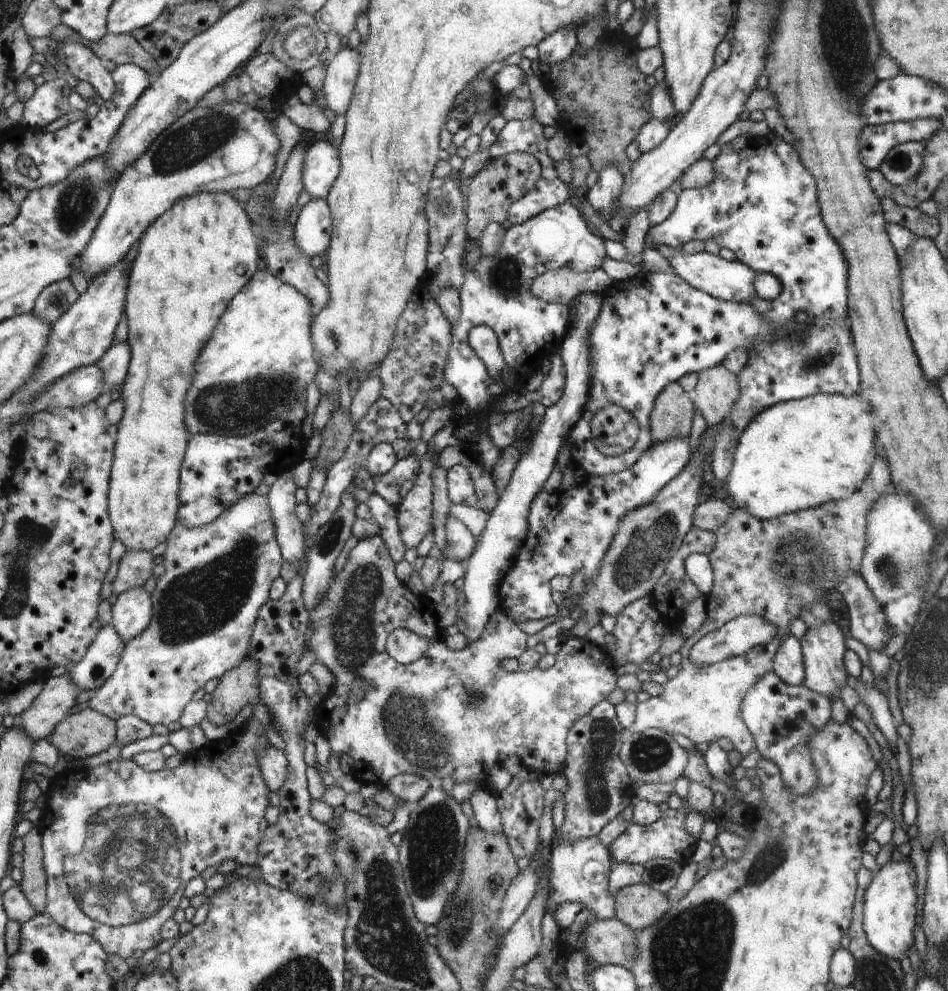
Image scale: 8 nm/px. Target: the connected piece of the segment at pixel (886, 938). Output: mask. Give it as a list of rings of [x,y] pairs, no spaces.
[[[889,860],[872,878],[872,883],[864,892],[863,903],[863,930],[867,934],[868,943],[881,954],[886,954],[890,958],[900,961],[912,948],[914,944],[914,916],[916,915],[916,872],[912,868],[913,864],[903,861]]]

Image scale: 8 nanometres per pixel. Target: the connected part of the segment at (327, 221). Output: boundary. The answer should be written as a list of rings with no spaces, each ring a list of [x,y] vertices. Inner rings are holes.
[[[326,198],[310,200],[300,210],[294,224],[294,238],[300,252],[308,258],[326,254],[330,246],[332,220]]]

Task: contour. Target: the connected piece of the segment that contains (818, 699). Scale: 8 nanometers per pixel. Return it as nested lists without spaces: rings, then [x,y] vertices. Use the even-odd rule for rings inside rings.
[[[772,671],[760,676],[742,698],[740,716],[746,730],[755,739],[755,748],[763,758],[780,768],[792,794],[810,794],[818,784],[808,742],[814,732],[828,724],[832,716],[831,706],[832,698],[809,690],[804,683],[798,686],[785,684]]]

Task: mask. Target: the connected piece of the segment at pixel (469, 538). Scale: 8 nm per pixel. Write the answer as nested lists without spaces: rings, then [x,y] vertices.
[[[447,518],[445,536],[446,550],[444,552],[448,559],[461,563],[462,560],[468,559],[475,550],[477,540],[462,522],[458,522],[454,518]]]

